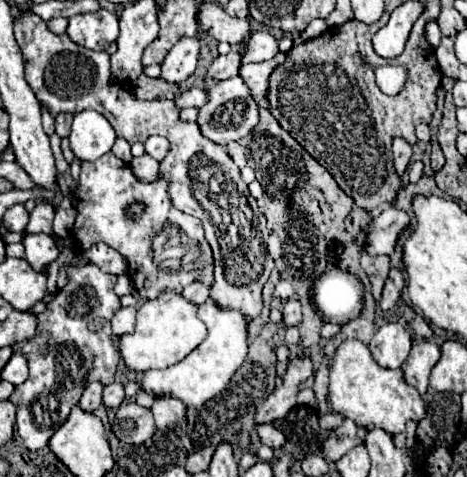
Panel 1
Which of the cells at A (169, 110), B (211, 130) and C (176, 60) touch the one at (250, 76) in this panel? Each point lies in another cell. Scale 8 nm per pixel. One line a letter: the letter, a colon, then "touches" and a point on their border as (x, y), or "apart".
A: apart
B: touches (248, 86)
C: apart

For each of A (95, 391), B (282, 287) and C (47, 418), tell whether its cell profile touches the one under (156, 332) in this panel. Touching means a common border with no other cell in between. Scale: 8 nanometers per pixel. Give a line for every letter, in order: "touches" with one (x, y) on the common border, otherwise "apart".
A: apart
B: apart
C: touches (119, 355)

